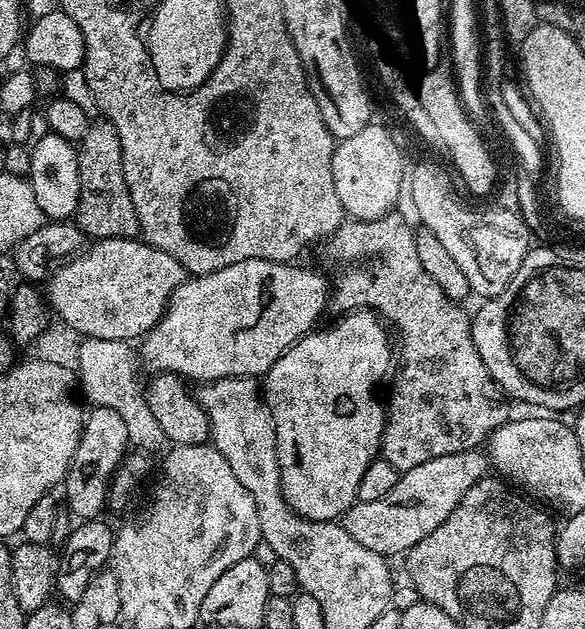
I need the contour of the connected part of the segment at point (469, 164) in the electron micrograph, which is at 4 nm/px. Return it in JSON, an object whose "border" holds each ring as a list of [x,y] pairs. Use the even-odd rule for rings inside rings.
{"border":[[[439,58],[422,75],[422,80],[417,80],[416,90],[420,97],[420,105],[424,105],[424,110],[428,112],[430,118],[436,125],[438,143],[446,146],[446,151],[450,154],[450,159],[454,162],[454,167],[458,170],[458,175],[462,178],[462,183],[474,195],[486,195],[494,187],[494,178],[497,177],[496,160],[491,154],[481,133],[471,121],[468,113],[463,107],[462,99],[459,95],[458,85],[455,83],[454,64],[449,58]]]}

